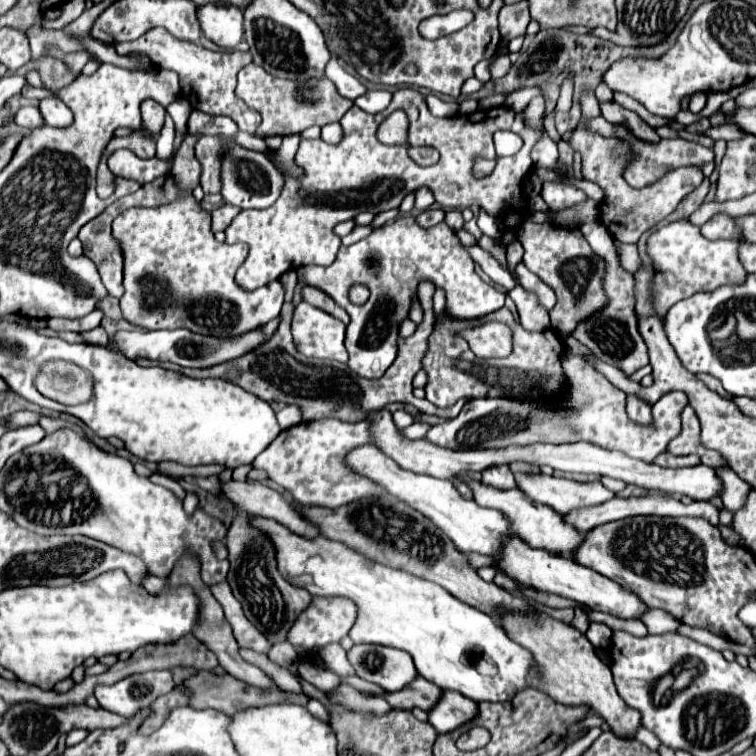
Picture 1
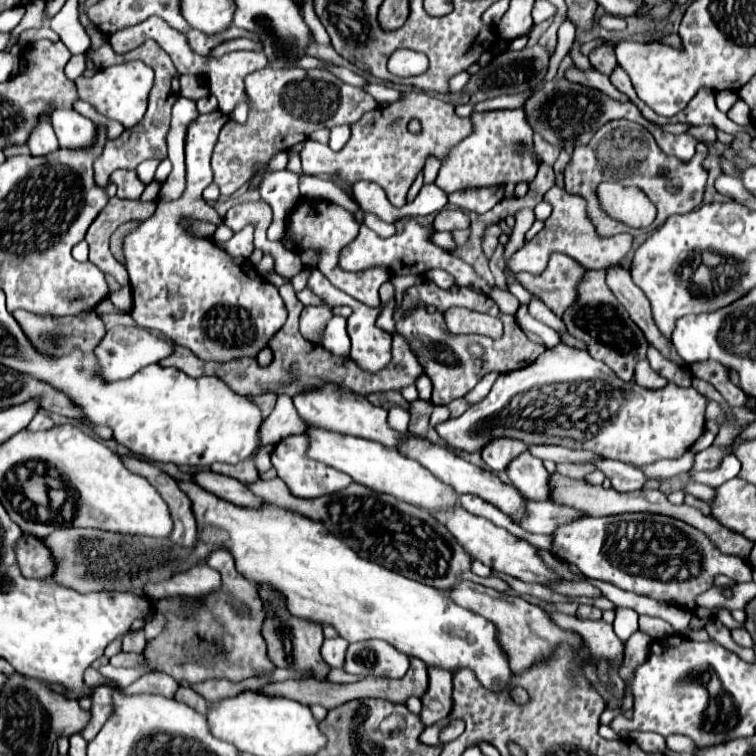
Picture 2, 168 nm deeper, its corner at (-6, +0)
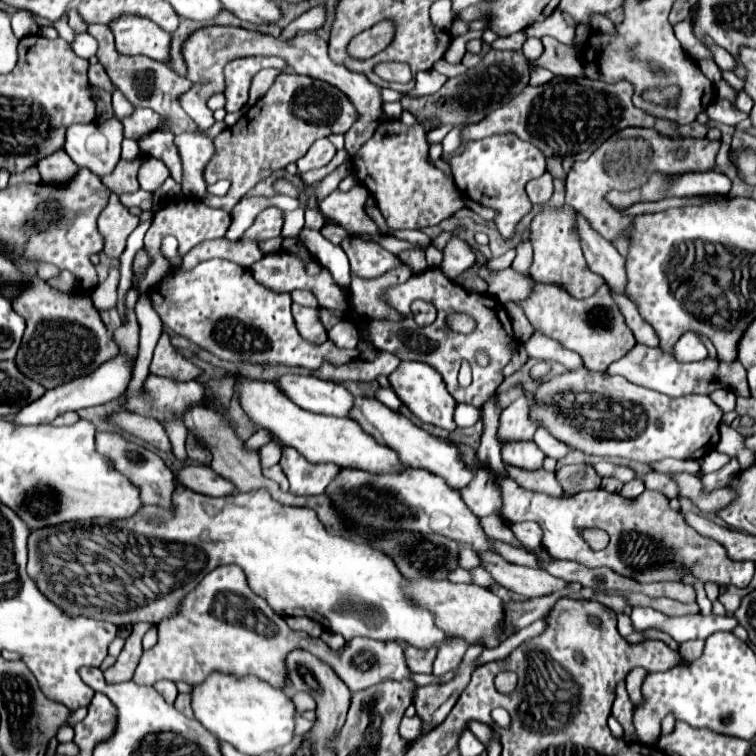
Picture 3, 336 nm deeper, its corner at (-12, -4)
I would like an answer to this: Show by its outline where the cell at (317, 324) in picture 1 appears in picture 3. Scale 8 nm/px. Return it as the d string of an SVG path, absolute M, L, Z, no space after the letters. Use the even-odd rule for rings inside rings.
M350 321L338 323L334 329L328 331L328 335L338 349L354 349L358 343L358 327Z

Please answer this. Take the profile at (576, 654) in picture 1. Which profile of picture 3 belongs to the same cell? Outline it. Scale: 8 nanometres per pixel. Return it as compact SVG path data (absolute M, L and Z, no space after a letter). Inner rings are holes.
M416 579L408 581L406 587L408 595L414 599L416 605L430 609L436 615L436 625L456 637L468 639L470 645L482 643L486 649L496 649L504 633L506 609L500 597L496 597L490 589L480 585L466 585L466 583L452 583L452 581L436 581L436 579Z

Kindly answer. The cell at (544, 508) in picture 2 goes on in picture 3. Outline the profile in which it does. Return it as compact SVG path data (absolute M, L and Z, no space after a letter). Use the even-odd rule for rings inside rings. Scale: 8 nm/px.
M532 521L514 523L514 525L510 525L510 529L518 537L518 541L526 547L538 547L542 541L542 531L540 531L538 523L532 523Z

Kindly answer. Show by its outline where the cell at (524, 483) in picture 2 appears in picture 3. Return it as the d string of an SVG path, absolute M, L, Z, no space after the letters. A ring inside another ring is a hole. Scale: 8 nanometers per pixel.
M506 443L502 447L502 459L504 463L512 467L520 467L526 471L536 471L542 467L544 453L536 447L536 443Z

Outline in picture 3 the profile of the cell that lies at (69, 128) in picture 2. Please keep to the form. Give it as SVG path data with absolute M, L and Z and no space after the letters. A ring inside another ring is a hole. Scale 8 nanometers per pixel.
M114 117L102 123L76 123L66 131L64 151L78 167L86 167L102 177L112 173L120 161L122 139L122 123Z

